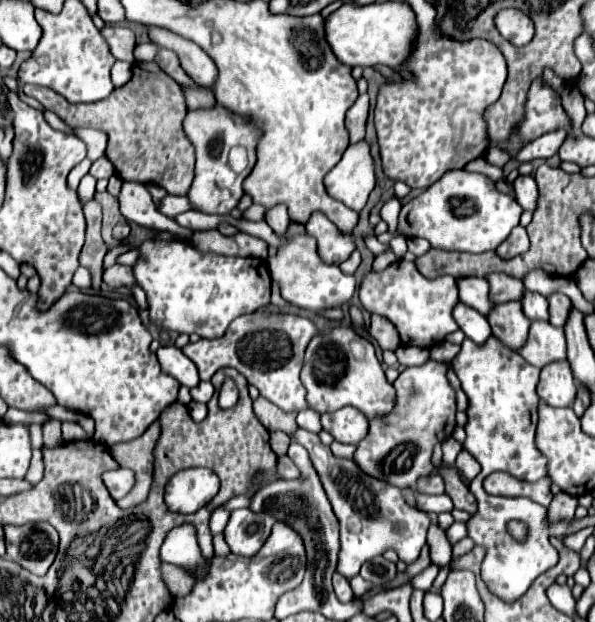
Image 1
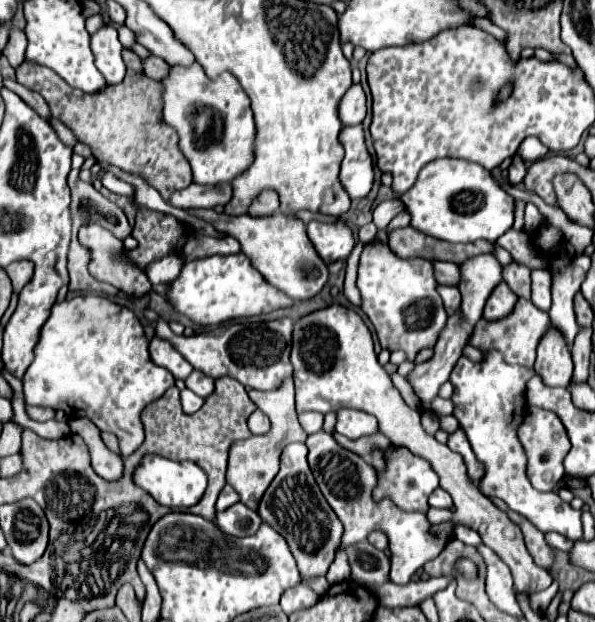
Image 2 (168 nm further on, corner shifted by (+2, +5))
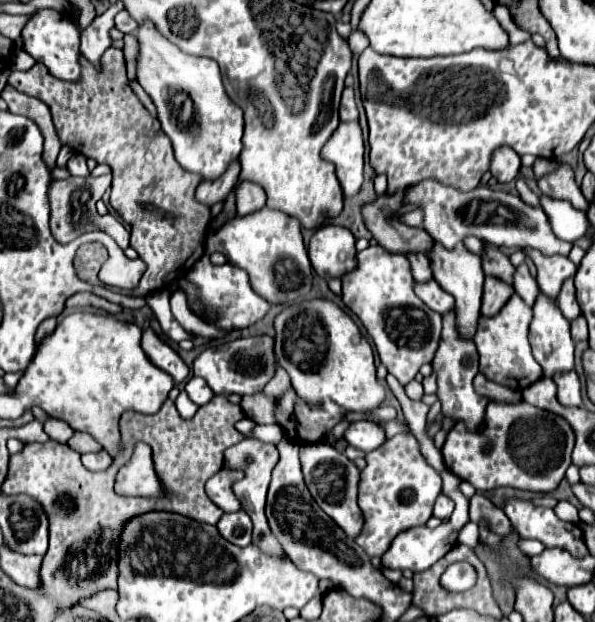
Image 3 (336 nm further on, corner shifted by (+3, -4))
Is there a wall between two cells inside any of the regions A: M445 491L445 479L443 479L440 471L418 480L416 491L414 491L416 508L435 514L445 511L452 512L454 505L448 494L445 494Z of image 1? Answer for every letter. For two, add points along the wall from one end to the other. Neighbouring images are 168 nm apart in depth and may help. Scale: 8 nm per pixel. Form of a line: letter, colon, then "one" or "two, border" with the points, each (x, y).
A: two, border (416, 491), (430, 492), (444, 494)

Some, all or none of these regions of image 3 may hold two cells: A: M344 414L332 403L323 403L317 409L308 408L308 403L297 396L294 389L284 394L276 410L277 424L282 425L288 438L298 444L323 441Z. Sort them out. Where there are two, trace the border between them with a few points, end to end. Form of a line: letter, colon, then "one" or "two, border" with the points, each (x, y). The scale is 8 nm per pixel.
A: one

